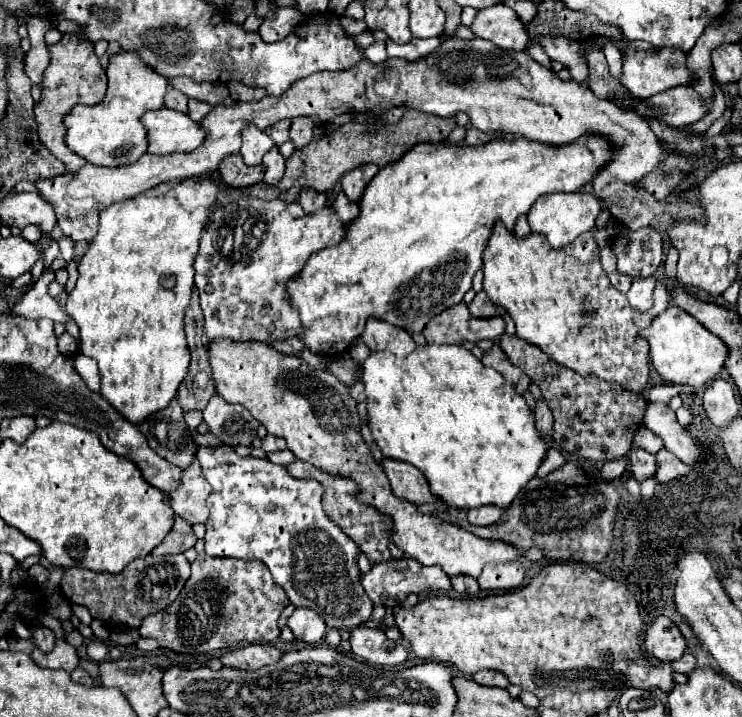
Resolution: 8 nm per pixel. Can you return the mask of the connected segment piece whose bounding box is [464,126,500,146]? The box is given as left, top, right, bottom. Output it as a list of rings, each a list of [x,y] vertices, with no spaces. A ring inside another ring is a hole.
[[[470,126],[468,128],[468,134],[466,134],[466,144],[470,144],[470,146],[480,146],[480,144],[484,144],[484,142],[488,142],[488,140],[492,140],[492,138],[500,138],[500,134],[494,134],[494,136],[488,136],[488,134],[484,134],[484,132],[480,132],[480,130],[476,130],[474,126]]]

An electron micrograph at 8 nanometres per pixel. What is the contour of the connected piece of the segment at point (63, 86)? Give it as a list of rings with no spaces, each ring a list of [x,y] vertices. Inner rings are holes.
[[[64,34],[64,38],[58,44],[48,46],[48,50],[50,50],[50,64],[44,72],[42,96],[34,106],[36,108],[36,122],[38,122],[38,136],[40,136],[42,144],[58,160],[62,160],[66,164],[66,172],[76,172],[86,162],[84,162],[84,158],[70,152],[70,148],[66,146],[62,118],[76,104],[98,104],[98,102],[102,102],[102,98],[106,94],[106,72],[100,66],[98,56],[94,54],[94,46],[76,34]]]

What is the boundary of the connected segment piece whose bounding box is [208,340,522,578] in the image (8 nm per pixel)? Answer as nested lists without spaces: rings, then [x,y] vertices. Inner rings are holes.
[[[218,340],[210,344],[208,356],[216,392],[230,404],[244,404],[270,434],[288,442],[288,450],[298,460],[314,464],[332,476],[352,478],[358,486],[356,500],[376,508],[392,520],[390,542],[394,542],[406,556],[420,564],[436,564],[448,576],[468,574],[472,578],[478,578],[488,562],[508,562],[522,556],[522,552],[510,544],[482,540],[456,524],[444,522],[432,514],[422,514],[414,504],[396,498],[384,470],[374,462],[370,448],[360,434],[360,418],[356,412],[358,402],[350,396],[348,386],[328,370],[316,370],[300,356],[282,354],[260,342]]]

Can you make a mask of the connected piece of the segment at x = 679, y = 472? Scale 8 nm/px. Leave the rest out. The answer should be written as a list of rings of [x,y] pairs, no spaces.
[[[660,450],[656,454],[656,462],[658,462],[658,470],[656,470],[658,482],[670,482],[670,480],[682,478],[690,472],[688,466],[684,462],[680,462],[676,456],[672,456],[668,450]]]

